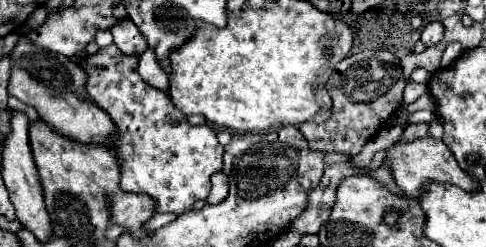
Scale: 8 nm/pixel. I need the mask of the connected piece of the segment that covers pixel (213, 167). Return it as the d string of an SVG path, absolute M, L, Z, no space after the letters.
M110 44L96 54L84 56L80 66L88 76L86 90L90 100L108 112L116 126L110 148L120 160L120 188L150 196L156 212L190 212L196 200L208 196L210 176L222 170L224 148L216 132L208 124L188 124L186 116L168 102L162 90L146 84L138 74L138 54L122 54L116 44Z

